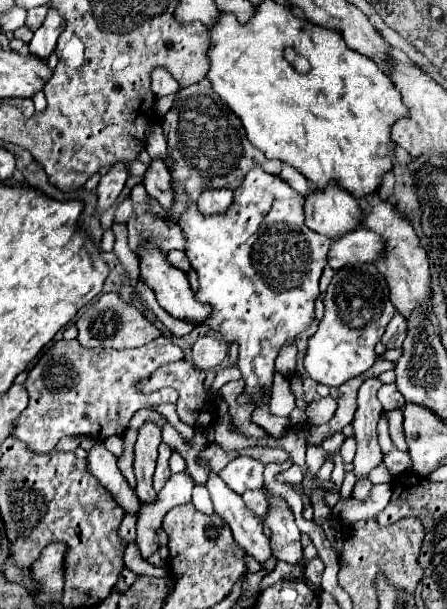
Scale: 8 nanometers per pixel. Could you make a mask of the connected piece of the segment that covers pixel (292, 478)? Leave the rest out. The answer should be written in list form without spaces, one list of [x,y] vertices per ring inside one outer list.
[[[293,464],[289,470],[283,470],[283,472],[279,472],[279,474],[275,476],[275,480],[277,480],[277,482],[281,482],[281,484],[295,486],[295,484],[301,484],[301,480],[303,480],[303,474],[301,474],[301,468],[299,468],[297,464]]]

